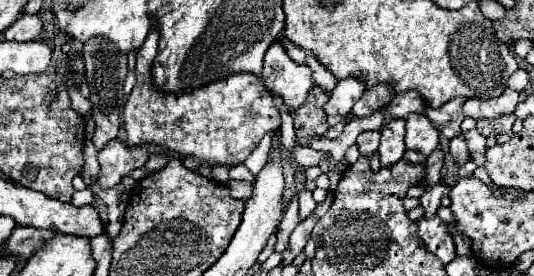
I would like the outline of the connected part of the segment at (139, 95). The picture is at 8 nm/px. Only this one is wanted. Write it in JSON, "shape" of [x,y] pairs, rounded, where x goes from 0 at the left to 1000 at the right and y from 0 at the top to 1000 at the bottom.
{"shape":[[[283,105],[257,192],[253,315],[230,388],[230,460],[238,475],[238,533],[287,525],[328,569],[358,569],[388,598],[440,605],[459,591],[496,482],[522,467],[526,424],[511,359],[485,279],[440,264],[376,322],[339,344],[309,344],[290,330],[283,301],[283,236],[294,199],[298,120]]]}

